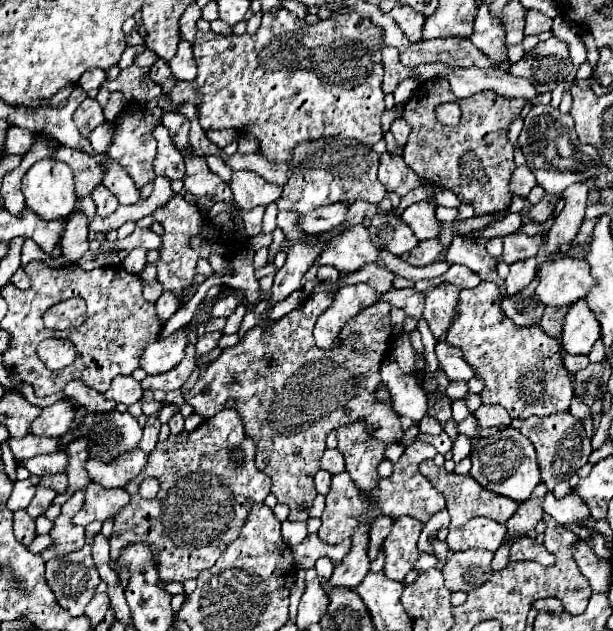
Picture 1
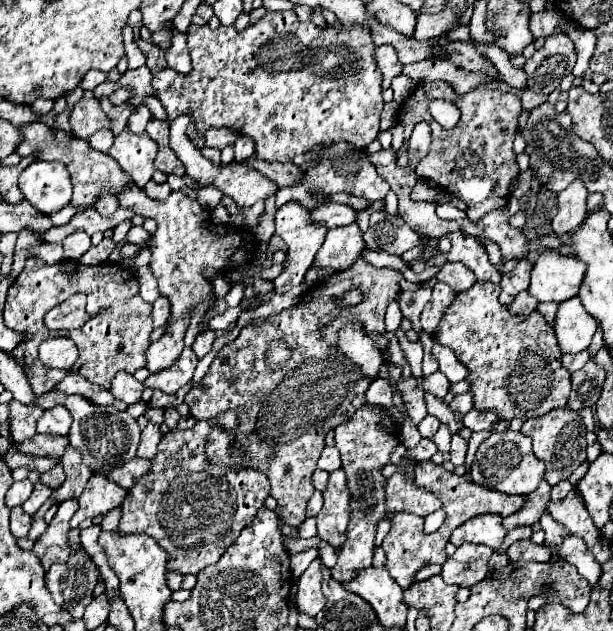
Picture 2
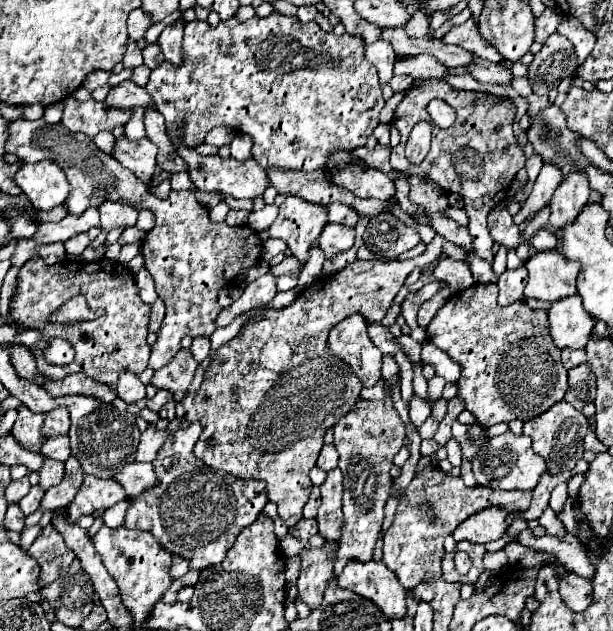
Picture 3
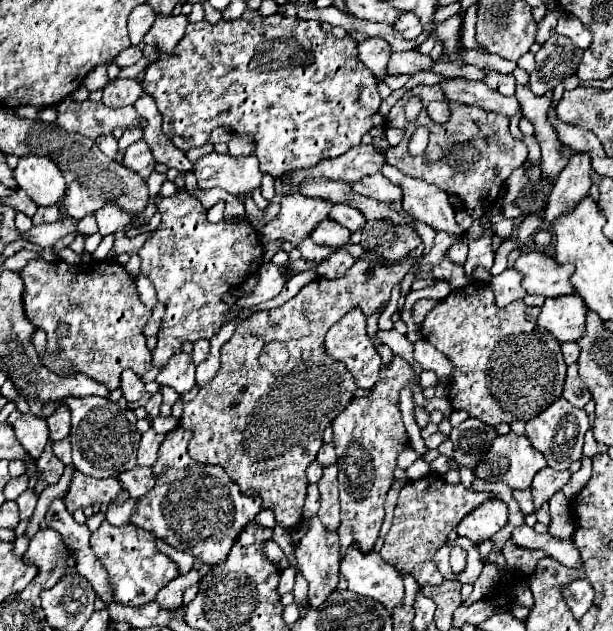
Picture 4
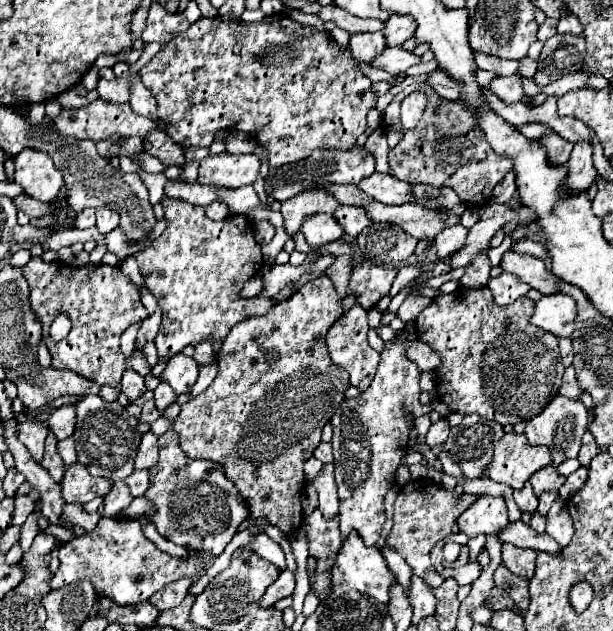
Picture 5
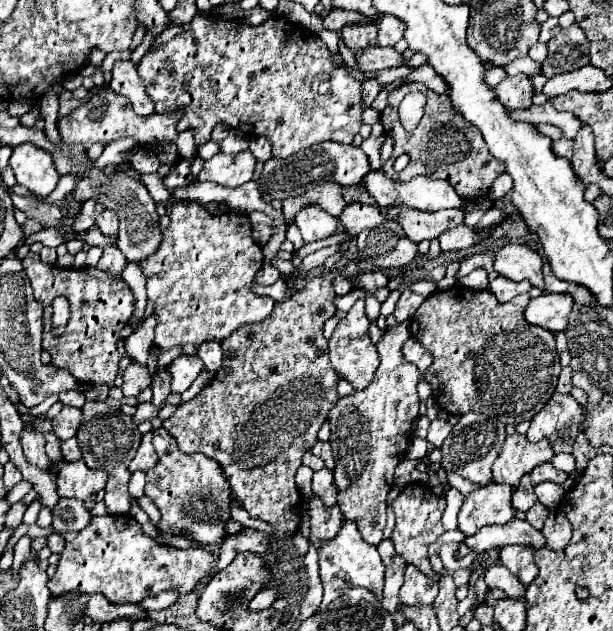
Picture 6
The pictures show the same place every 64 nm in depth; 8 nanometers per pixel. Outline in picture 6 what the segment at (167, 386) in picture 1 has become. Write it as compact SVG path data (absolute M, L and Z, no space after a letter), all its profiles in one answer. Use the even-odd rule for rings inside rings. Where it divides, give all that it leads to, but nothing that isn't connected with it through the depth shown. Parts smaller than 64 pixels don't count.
M180 354L178 358L174 358L170 364L172 392L182 394L184 390L188 390L188 386L194 382L203 368L204 364L197 355Z

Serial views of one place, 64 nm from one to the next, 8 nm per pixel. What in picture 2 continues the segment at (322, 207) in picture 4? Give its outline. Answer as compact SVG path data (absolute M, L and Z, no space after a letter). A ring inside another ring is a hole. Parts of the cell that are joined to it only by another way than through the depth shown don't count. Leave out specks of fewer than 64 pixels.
M286 202L286 204L280 206L278 212L276 212L276 232L274 232L274 234L280 236L280 238L286 242L286 246L288 246L286 254L288 254L288 258L290 258L290 266L284 268L284 272L274 280L276 294L288 292L290 288L294 288L294 286L298 286L298 284L302 282L302 278L304 278L306 270L310 268L310 264L312 264L312 260L314 260L318 248L320 248L322 242L324 242L326 230L324 230L324 226L316 226L314 222L308 222L310 214L312 214L312 210L304 210L304 206L300 206L298 202Z

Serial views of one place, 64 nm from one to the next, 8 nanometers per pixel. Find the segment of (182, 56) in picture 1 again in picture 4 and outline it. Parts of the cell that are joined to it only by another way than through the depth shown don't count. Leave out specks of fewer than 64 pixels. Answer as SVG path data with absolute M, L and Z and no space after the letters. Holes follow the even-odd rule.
M156 14L152 28L146 32L144 42L146 44L154 44L158 46L160 52L172 52L174 46L178 44L178 40L184 36L184 30L188 26L188 18L184 14L170 14L160 18L160 14Z

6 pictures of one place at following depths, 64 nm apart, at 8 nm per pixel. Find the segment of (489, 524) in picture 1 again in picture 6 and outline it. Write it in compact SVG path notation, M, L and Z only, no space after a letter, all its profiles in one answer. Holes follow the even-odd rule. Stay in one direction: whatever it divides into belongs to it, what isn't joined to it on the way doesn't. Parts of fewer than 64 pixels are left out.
M488 484L466 496L458 514L458 530L472 536L486 524L504 524L512 520L512 486Z

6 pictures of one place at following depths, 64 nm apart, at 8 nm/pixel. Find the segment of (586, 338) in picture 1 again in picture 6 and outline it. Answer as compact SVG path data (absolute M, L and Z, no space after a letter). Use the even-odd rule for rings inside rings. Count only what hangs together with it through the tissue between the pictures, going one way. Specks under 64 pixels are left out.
M542 294L530 300L524 310L524 320L536 326L544 326L550 332L566 330L572 304L574 302L570 294Z

